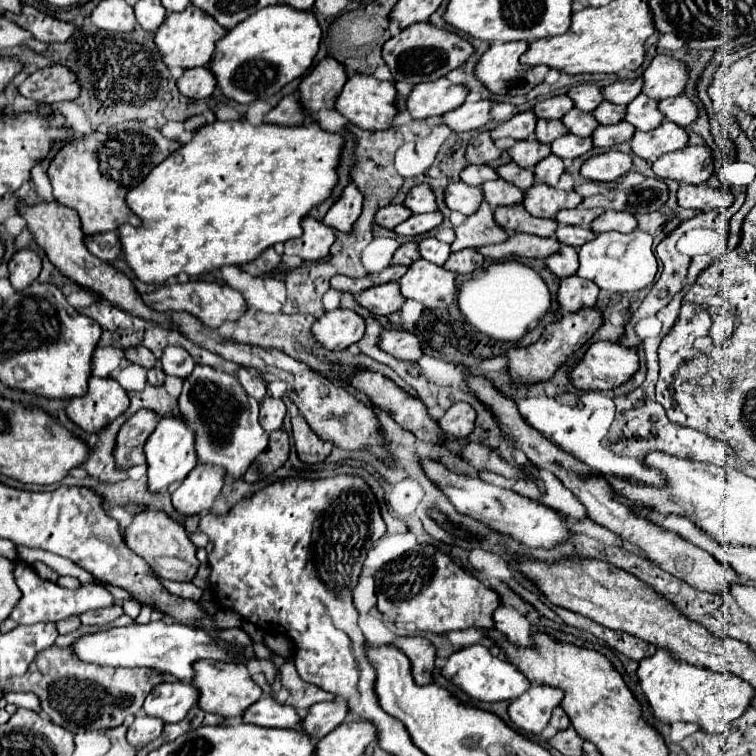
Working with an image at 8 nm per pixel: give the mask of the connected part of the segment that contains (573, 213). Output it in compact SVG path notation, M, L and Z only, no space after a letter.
M582 205L580 207L574 207L574 209L564 209L560 211L558 215L554 215L554 219L560 223L560 225L576 225L576 227L588 227L598 215L602 215L604 209L584 209Z

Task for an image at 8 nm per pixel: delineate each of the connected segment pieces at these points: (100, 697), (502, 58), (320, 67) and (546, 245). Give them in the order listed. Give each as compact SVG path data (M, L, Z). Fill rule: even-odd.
M56 647L44 649L38 657L30 663L28 673L22 677L10 677L4 683L4 693L10 691L30 691L40 697L42 711L60 727L68 729L70 733L78 731L94 731L94 729L112 729L124 723L126 717L138 715L146 695L162 681L174 681L174 677L158 673L158 669L146 667L100 667L92 663L84 663L74 657L72 647ZM38 673L34 683L30 677Z
M512 41L512 43L494 43L480 59L480 63L476 65L476 77L502 101L516 97L516 95L524 95L530 89L534 89L538 83L544 81L546 73L550 71L550 67L546 65L522 65L520 63L520 55L528 49L526 41Z
M324 57L300 83L300 101L308 109L308 113L316 113L320 109L332 109L344 83L346 69L334 57Z
M514 233L510 235L504 243L498 245L484 245L478 249L484 257L492 261L504 261L508 257L524 257L524 259L546 259L554 253L558 253L560 243L556 237L544 239L536 235L526 235L526 233Z

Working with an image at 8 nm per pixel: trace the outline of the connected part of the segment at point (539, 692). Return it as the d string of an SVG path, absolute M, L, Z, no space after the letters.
M532 685L524 695L510 703L508 715L522 731L540 733L548 725L550 713L560 705L562 697L562 689L550 685Z

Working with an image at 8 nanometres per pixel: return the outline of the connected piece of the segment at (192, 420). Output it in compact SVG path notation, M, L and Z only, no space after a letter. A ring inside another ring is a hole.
M196 365L184 379L178 405L184 421L196 431L198 461L224 467L230 479L240 479L256 455L266 451L268 435L258 423L258 401L242 389L236 375L220 373L208 365Z

